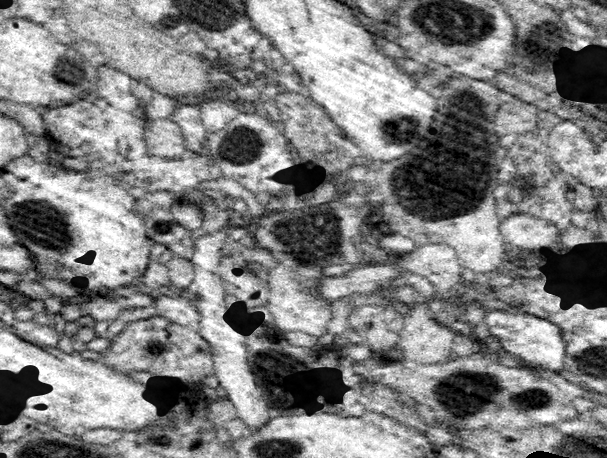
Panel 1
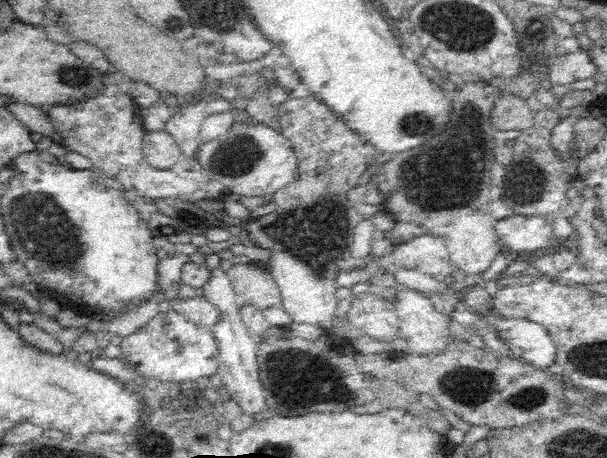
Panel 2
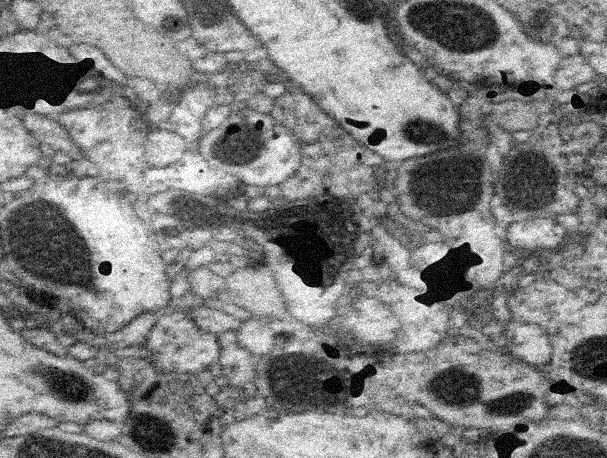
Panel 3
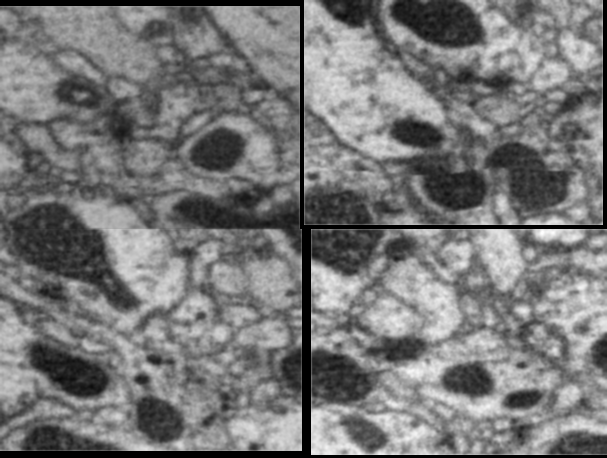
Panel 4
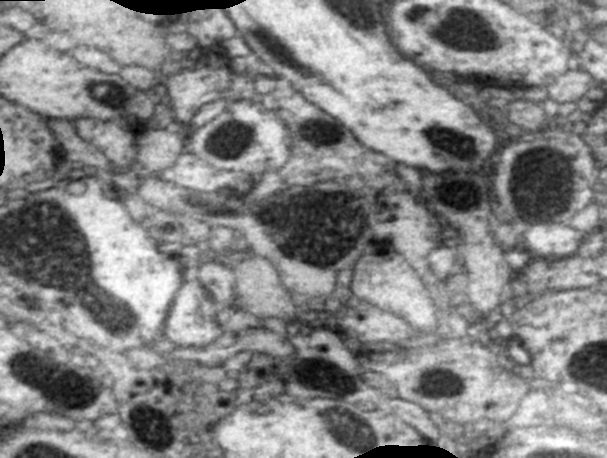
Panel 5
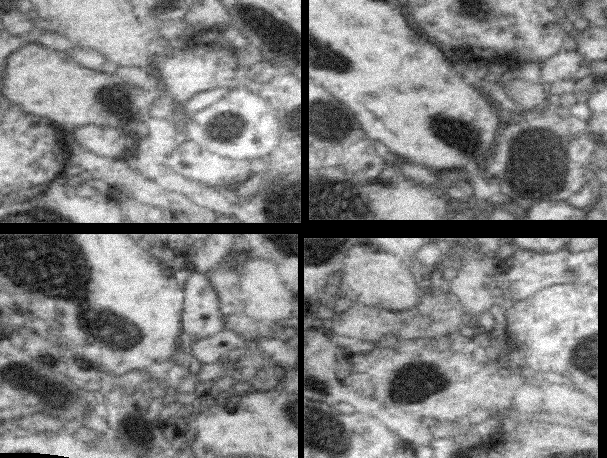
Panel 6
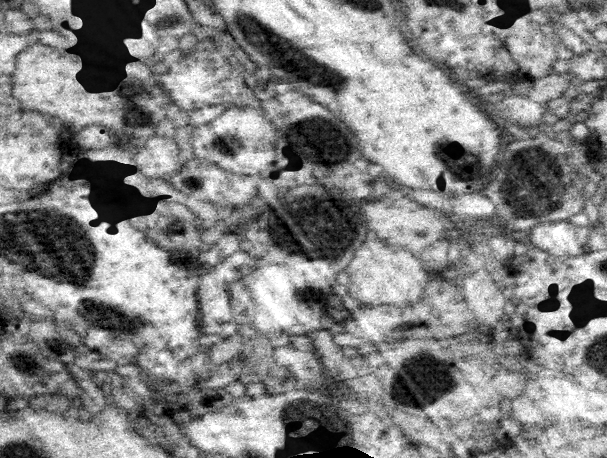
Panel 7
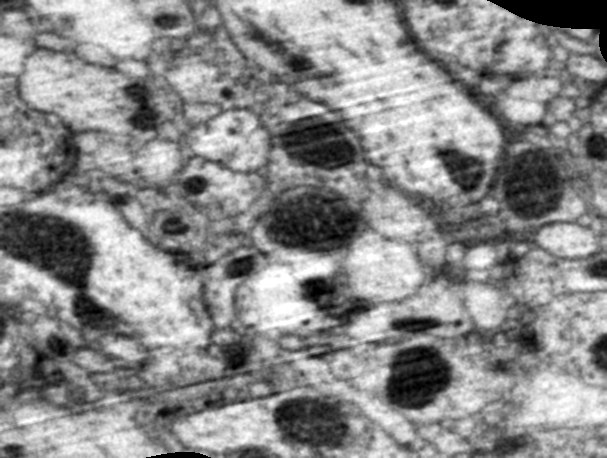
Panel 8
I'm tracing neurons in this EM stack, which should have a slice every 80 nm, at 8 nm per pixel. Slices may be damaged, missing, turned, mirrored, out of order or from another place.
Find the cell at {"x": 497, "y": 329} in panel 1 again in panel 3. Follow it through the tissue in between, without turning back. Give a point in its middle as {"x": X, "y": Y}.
{"x": 529, "y": 343}

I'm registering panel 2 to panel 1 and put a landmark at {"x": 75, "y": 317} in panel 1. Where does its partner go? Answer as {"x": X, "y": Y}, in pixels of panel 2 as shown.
{"x": 76, "y": 321}

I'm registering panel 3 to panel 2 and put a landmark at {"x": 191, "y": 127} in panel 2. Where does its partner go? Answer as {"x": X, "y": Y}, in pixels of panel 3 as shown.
{"x": 195, "y": 120}

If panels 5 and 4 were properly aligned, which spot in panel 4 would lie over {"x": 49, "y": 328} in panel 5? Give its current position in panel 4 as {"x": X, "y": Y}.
{"x": 62, "y": 314}

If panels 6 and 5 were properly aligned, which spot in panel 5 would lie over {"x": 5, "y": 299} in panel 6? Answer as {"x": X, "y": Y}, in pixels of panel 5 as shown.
{"x": 5, "y": 288}

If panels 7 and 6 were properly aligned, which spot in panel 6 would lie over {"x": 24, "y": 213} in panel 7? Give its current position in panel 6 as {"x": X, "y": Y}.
{"x": 22, "y": 216}

